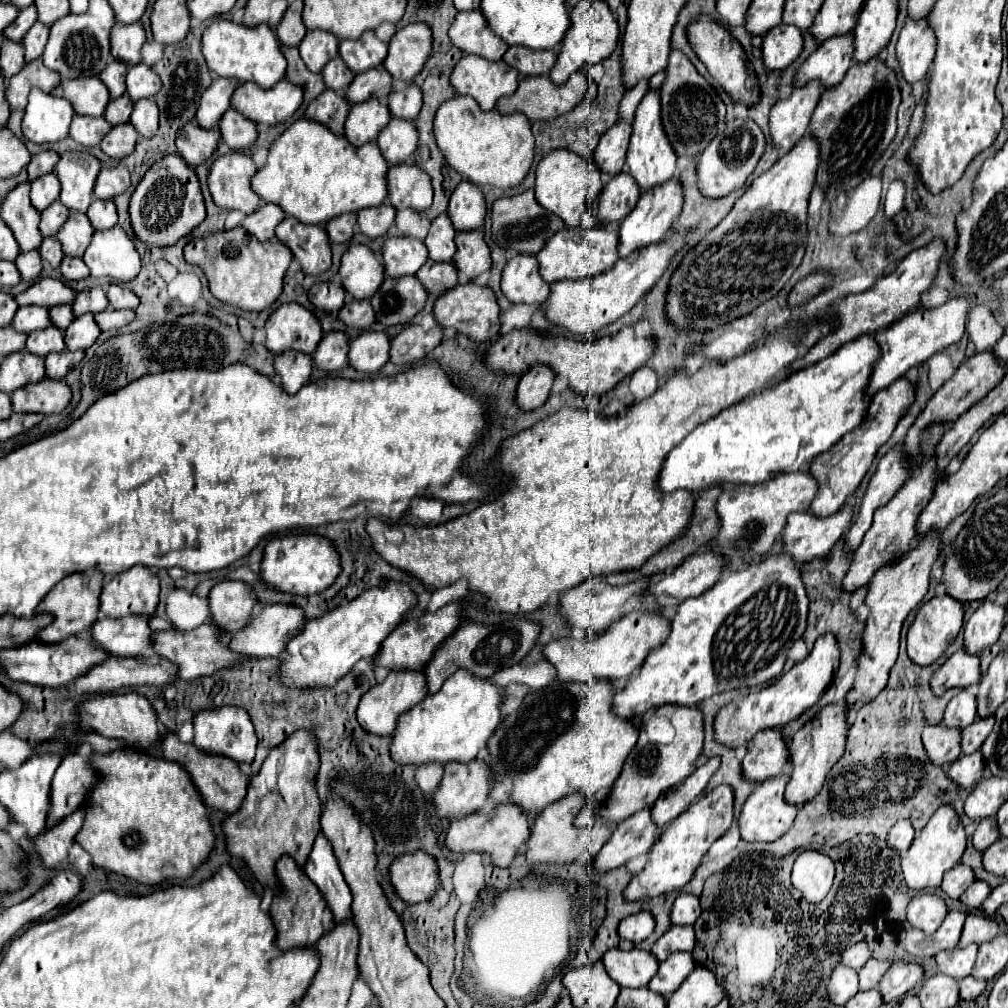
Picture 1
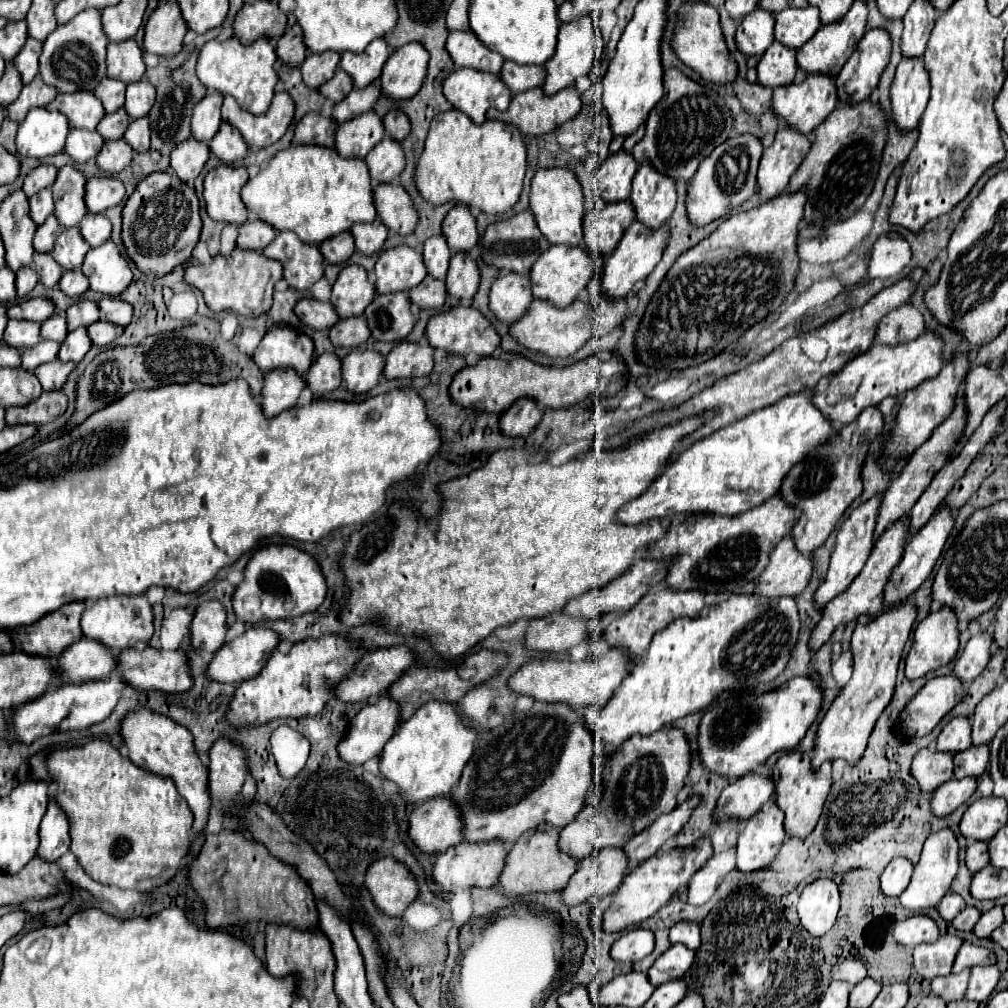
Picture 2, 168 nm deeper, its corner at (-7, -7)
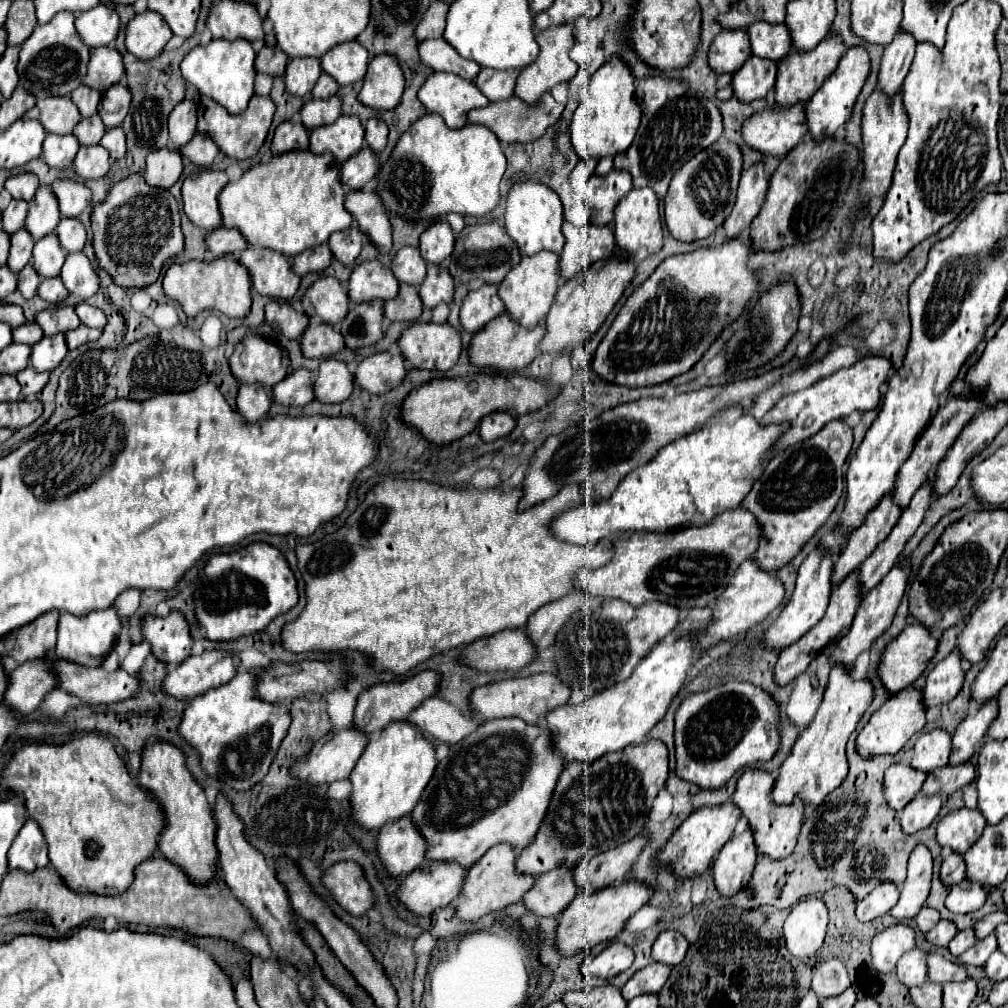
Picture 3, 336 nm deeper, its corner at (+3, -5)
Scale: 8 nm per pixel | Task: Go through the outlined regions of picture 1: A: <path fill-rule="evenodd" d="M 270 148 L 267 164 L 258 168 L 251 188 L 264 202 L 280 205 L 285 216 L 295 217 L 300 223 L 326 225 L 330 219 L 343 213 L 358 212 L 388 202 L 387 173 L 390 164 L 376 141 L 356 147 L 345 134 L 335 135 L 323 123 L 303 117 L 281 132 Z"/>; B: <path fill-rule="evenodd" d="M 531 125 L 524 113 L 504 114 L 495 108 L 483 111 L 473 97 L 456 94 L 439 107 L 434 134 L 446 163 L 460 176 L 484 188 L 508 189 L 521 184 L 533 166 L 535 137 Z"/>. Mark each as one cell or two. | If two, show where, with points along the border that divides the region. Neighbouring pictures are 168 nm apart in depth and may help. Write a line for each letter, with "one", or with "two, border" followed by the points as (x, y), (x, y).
A: one
B: one

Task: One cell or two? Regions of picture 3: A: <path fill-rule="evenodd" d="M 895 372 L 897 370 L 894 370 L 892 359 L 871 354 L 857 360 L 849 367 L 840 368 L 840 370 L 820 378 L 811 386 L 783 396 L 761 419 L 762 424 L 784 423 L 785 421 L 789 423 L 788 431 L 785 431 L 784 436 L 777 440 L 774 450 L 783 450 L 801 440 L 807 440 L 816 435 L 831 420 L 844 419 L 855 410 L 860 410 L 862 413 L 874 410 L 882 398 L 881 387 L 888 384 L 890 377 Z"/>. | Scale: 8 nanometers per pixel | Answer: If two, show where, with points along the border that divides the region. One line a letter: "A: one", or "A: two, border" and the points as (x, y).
A: one

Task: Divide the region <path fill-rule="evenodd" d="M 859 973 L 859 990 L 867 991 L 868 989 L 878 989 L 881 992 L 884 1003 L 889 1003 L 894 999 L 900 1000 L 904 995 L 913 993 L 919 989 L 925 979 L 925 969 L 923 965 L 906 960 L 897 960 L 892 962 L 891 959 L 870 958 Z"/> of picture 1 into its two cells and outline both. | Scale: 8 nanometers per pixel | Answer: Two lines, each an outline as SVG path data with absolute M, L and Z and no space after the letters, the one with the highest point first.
M870 958L859 973L859 990L867 991L868 989L878 989L880 987L881 979L885 972L891 967L891 959L876 959Z
M897 960L892 962L889 970L883 975L878 990L881 992L884 1003L889 1003L917 991L924 979L923 965Z

